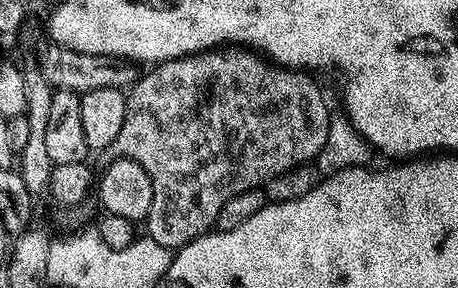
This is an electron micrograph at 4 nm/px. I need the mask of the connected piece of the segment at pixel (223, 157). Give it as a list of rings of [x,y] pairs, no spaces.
[[[216,47],[206,49],[204,53],[191,53],[183,57],[176,57],[173,61],[163,61],[152,66],[150,73],[142,72],[137,82],[132,85],[127,93],[127,116],[123,118],[123,127],[115,138],[115,143],[103,151],[106,162],[116,161],[118,157],[126,157],[135,163],[139,163],[147,171],[147,175],[153,177],[154,202],[169,201],[169,209],[173,213],[154,212],[151,221],[154,221],[151,236],[155,243],[167,247],[170,251],[176,251],[189,241],[194,241],[202,233],[210,232],[216,226],[219,219],[219,210],[227,199],[239,195],[242,191],[251,191],[264,186],[275,175],[287,171],[296,165],[312,162],[319,155],[320,148],[327,140],[327,131],[331,109],[325,106],[325,97],[321,89],[312,81],[310,74],[288,67],[282,67],[276,63],[270,63],[264,56],[258,55],[249,47]]]

